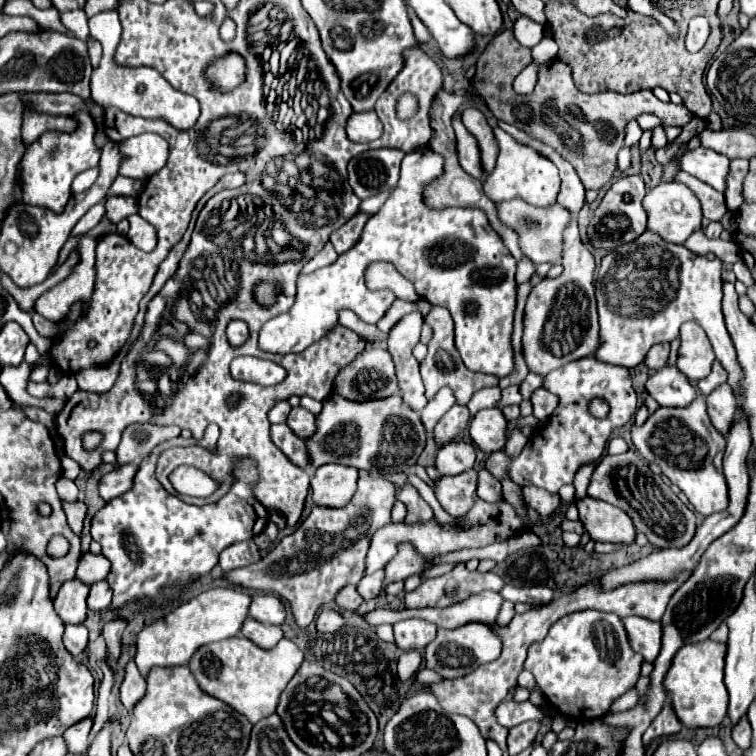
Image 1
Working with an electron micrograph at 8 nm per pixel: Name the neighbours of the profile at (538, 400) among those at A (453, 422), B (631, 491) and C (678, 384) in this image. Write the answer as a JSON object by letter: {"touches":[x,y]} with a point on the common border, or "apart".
{"A":"apart","B":"apart","C":"apart"}

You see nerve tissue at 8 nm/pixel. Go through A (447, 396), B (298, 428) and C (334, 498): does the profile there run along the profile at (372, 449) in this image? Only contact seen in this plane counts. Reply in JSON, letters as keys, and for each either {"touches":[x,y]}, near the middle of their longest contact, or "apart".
{"A":{"touches":[422,423]},"B":{"touches":[315,429]},"C":{"touches":[338,464]}}

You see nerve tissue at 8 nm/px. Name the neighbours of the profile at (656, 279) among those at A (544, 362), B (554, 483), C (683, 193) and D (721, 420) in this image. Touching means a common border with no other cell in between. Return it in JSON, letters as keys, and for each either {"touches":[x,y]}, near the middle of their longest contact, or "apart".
{"A":{"touches":[597,311]},"B":{"touches":[610,363]},"C":{"touches":[662,238]},"D":{"touches":[734,396]}}

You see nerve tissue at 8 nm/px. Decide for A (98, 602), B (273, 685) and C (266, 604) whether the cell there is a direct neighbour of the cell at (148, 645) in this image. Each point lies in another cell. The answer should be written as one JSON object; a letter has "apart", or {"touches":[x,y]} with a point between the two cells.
{"A":"apart","B":{"touches":[212,642]},"C":{"touches":[250,604]}}

